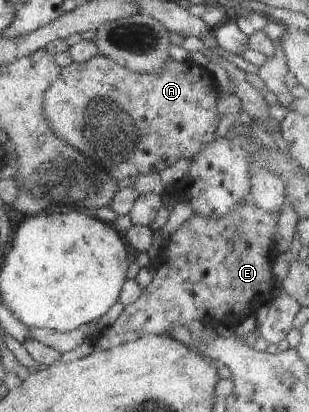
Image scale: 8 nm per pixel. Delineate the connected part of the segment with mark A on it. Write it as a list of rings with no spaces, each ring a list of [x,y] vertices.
[[[98,55],[92,60],[83,63],[72,63],[69,66],[62,68],[59,72],[57,81],[43,94],[43,116],[51,128],[51,132],[55,134],[59,140],[63,140],[73,146],[73,149],[87,155],[89,158],[98,163],[98,165],[113,176],[113,180],[123,180],[127,177],[138,175],[147,175],[150,173],[159,173],[165,168],[169,168],[181,159],[191,159],[197,156],[203,146],[207,146],[216,136],[216,130],[220,122],[220,115],[217,110],[219,84],[214,79],[213,74],[203,66],[197,66],[191,59],[187,62],[176,62],[175,60],[167,60],[165,68],[159,70],[157,74],[141,74],[141,72],[133,72],[127,68],[118,66],[109,58]]]

